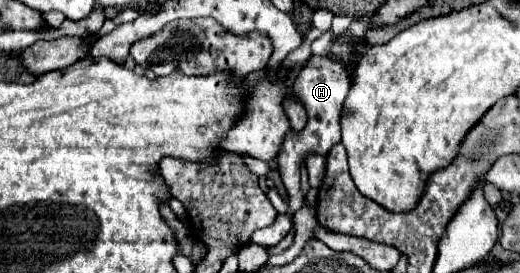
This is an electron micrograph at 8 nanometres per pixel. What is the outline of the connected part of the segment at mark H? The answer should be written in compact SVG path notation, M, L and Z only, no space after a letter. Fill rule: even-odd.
M311 56L307 64L301 68L301 72L297 74L293 90L293 94L301 98L301 104L307 110L307 126L301 132L291 130L291 134L287 134L287 142L283 142L283 154L279 154L277 158L277 170L291 196L289 210L285 214L279 214L271 226L255 231L259 232L259 236L271 236L275 242L271 246L278 244L289 233L292 227L291 217L305 202L305 196L301 194L301 186L299 186L299 174L309 154L327 154L337 142L341 142L341 132L339 132L341 116L339 115L349 92L349 75L339 60L325 58L325 56Z

